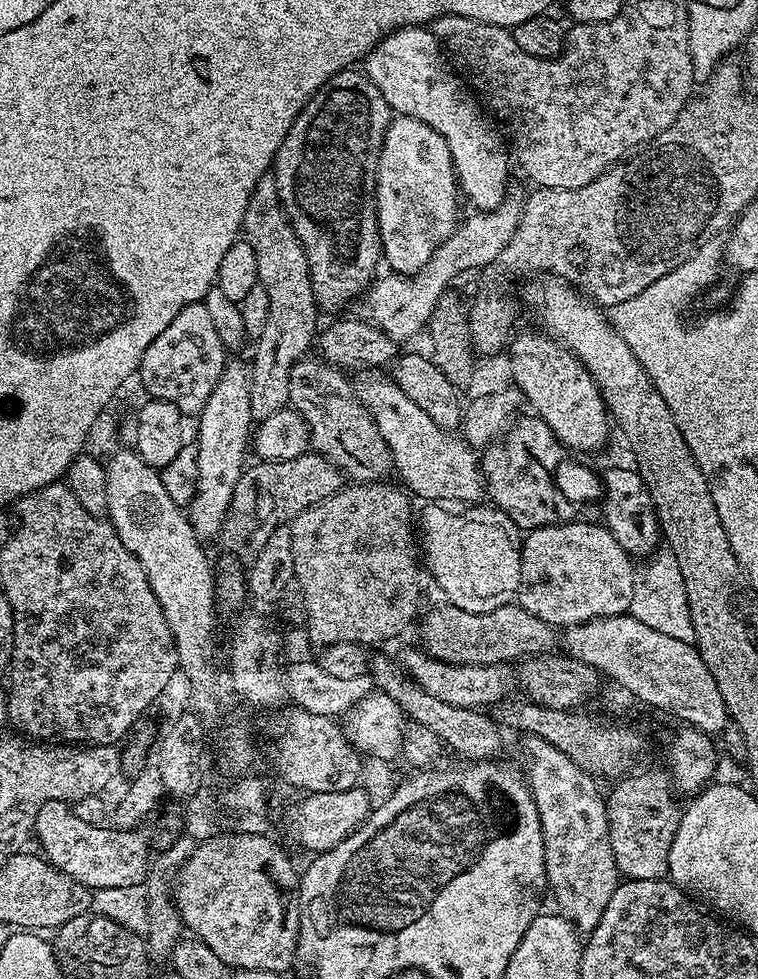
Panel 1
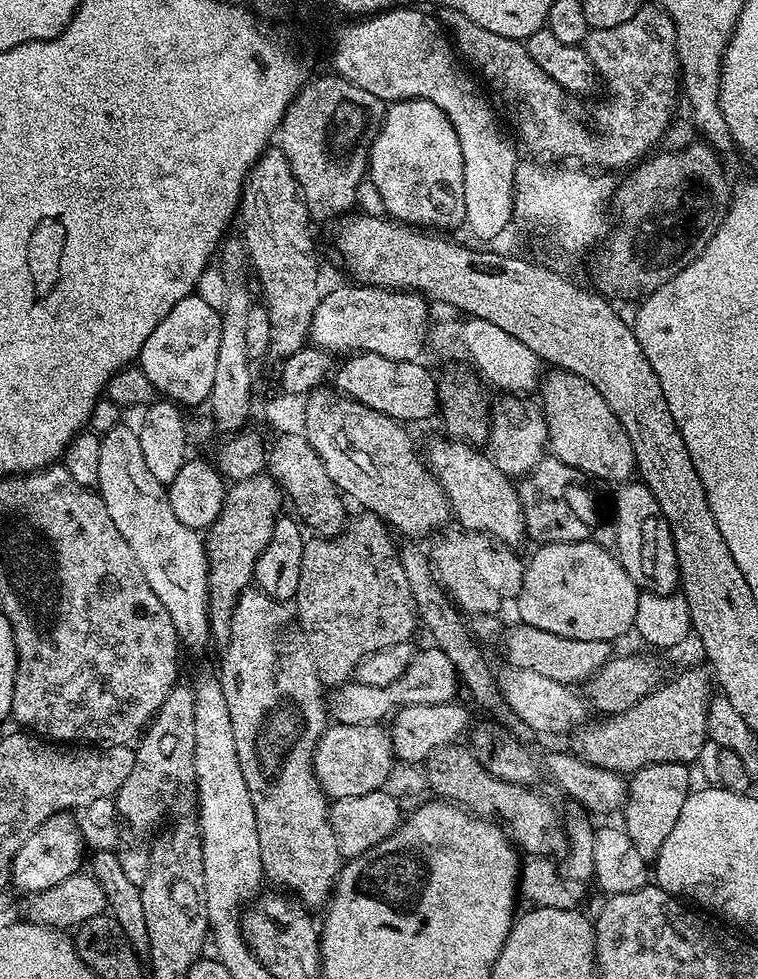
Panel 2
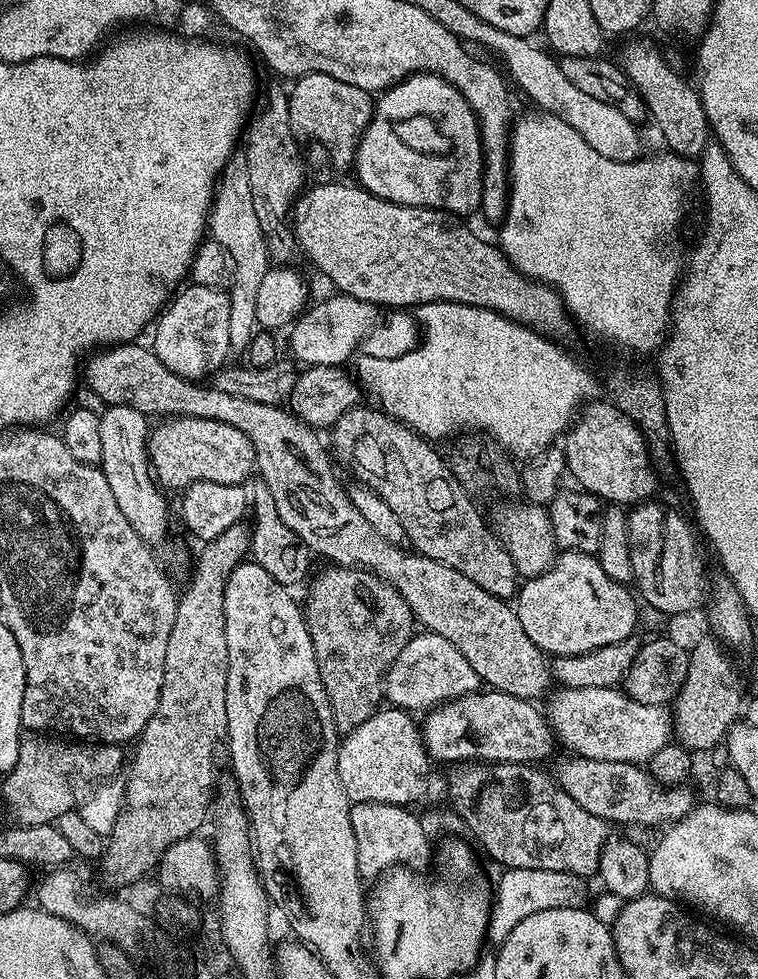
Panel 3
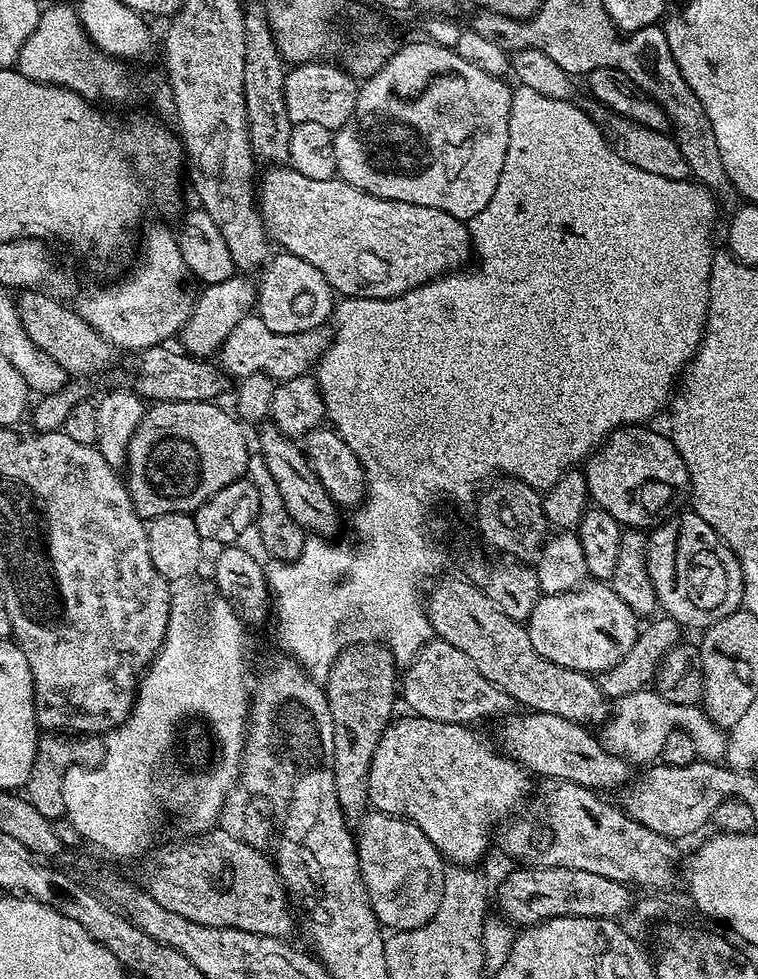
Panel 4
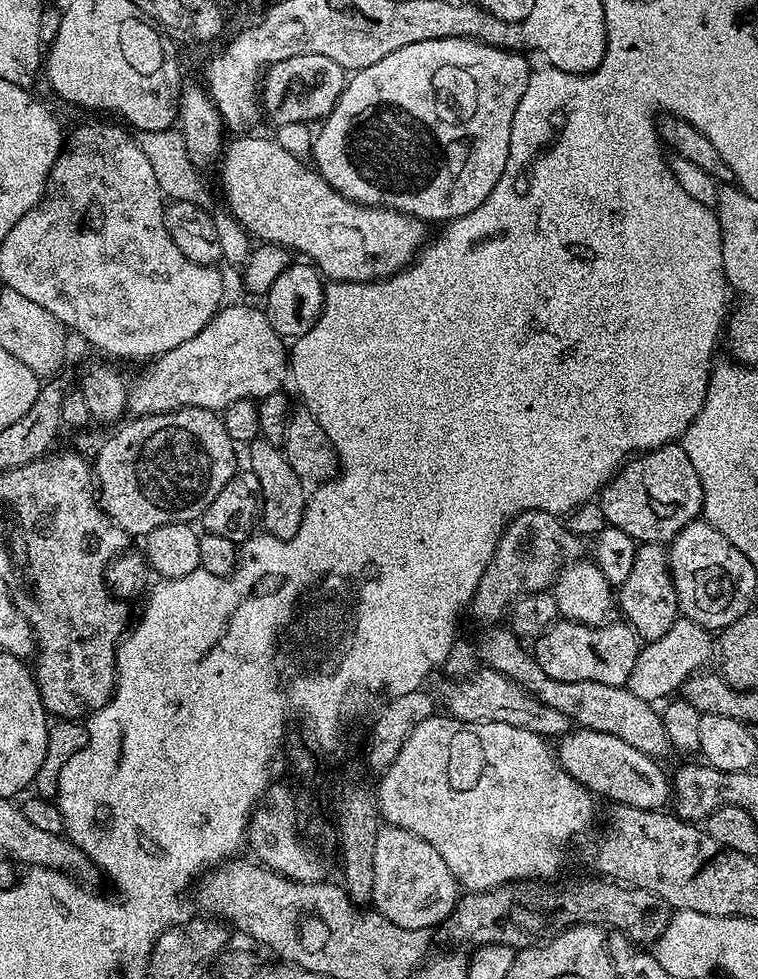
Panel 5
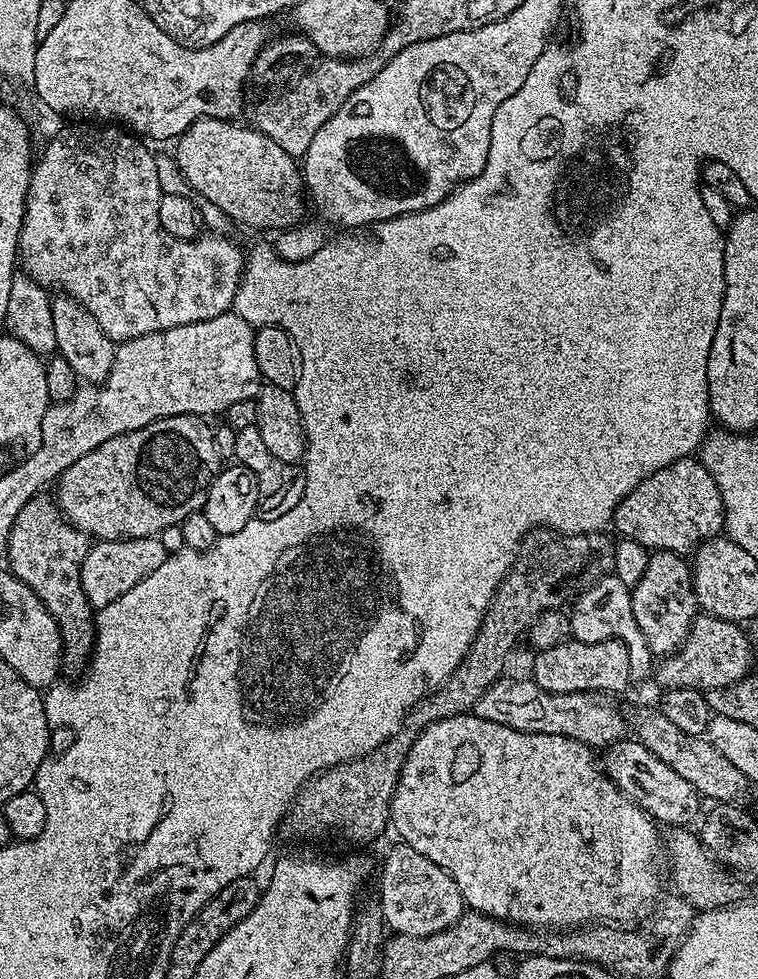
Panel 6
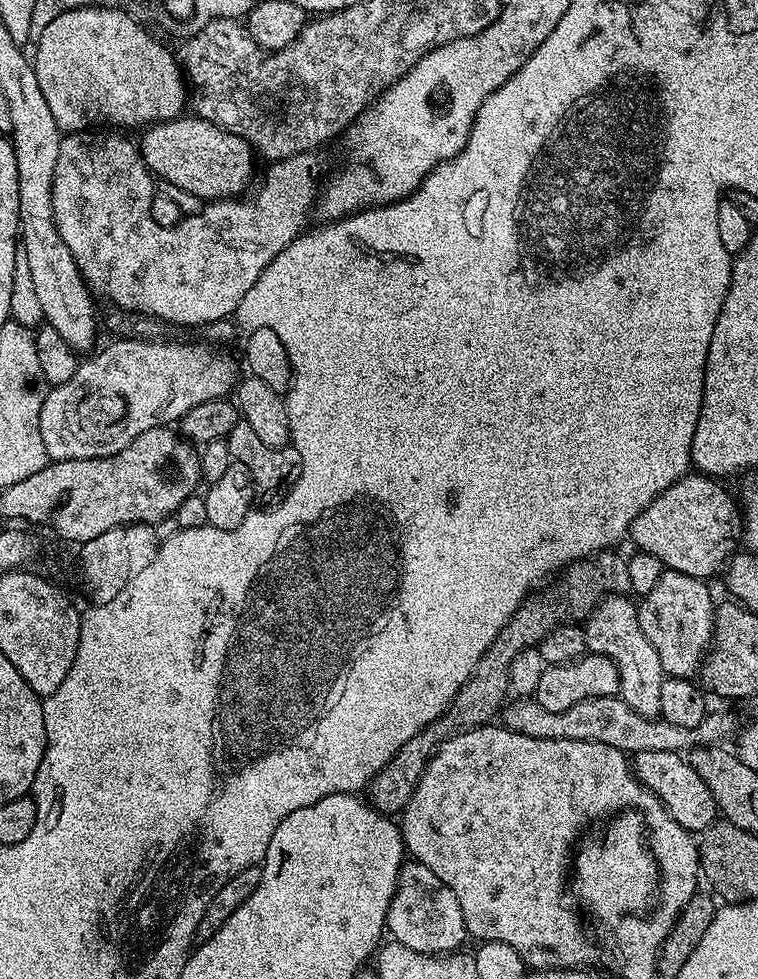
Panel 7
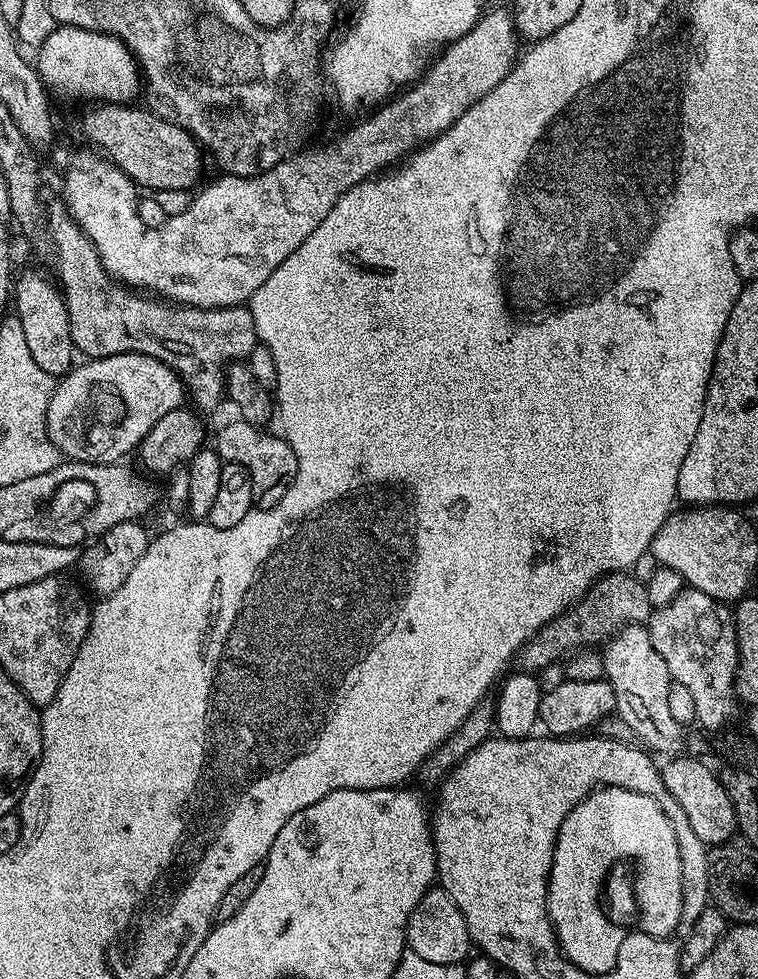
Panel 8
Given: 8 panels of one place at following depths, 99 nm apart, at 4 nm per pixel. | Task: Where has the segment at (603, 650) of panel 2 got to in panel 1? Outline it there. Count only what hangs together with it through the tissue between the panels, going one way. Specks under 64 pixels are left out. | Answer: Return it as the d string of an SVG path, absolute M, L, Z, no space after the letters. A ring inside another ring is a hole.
M513 602L490 613L472 614L451 606L436 608L424 621L421 619L420 640L423 651L447 664L502 664L519 662L530 656L548 654L557 647L558 632L542 622L519 603Z

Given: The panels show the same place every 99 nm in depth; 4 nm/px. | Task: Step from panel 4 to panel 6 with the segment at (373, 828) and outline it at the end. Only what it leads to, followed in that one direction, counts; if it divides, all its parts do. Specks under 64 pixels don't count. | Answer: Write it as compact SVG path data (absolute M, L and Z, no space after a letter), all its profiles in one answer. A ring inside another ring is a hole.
M400 842L397 845L397 848L389 850L384 869L380 872L378 899L385 925L401 936L429 936L454 926L466 911L462 894L458 886L454 886L454 878L450 878L442 866L434 866L430 858L418 854L418 850L409 844Z

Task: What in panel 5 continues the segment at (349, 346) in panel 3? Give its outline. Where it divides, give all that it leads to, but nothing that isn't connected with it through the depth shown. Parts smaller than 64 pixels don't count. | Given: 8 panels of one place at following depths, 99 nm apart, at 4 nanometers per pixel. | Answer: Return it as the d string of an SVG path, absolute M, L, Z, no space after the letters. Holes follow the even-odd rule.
M230 304L221 307L194 338L143 365L140 377L128 384L127 411L133 417L179 408L225 410L240 399L256 402L285 387L290 356L285 341L271 328L266 312L248 304Z

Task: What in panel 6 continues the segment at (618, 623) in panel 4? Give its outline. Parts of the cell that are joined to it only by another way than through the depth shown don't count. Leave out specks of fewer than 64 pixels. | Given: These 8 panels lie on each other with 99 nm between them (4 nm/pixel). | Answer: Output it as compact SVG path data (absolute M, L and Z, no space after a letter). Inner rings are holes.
M569 639L567 644L550 646L550 650L536 652L533 657L530 676L543 692L554 694L620 692L632 680L630 654L626 646L622 646L622 642L617 640L580 644L577 640Z

